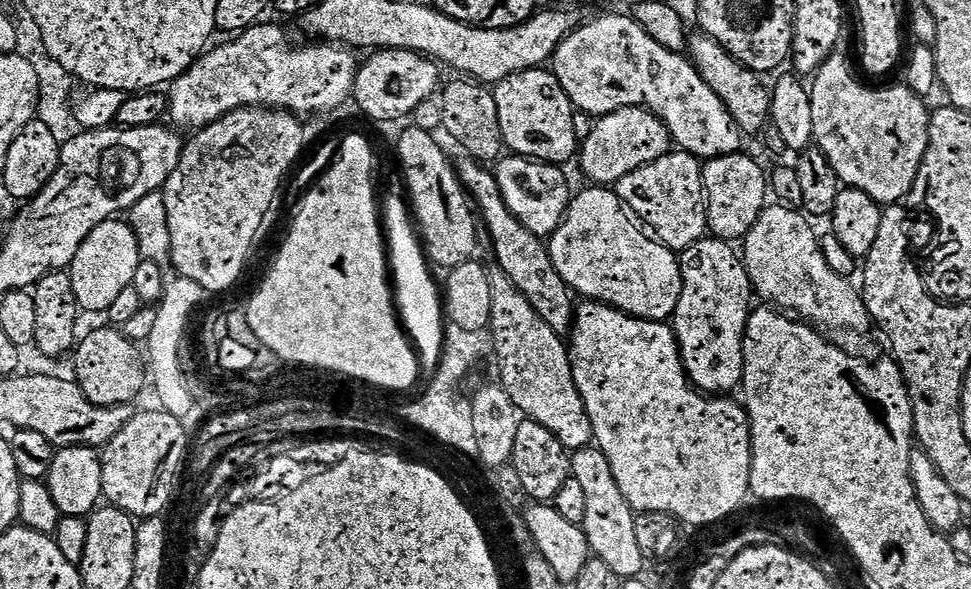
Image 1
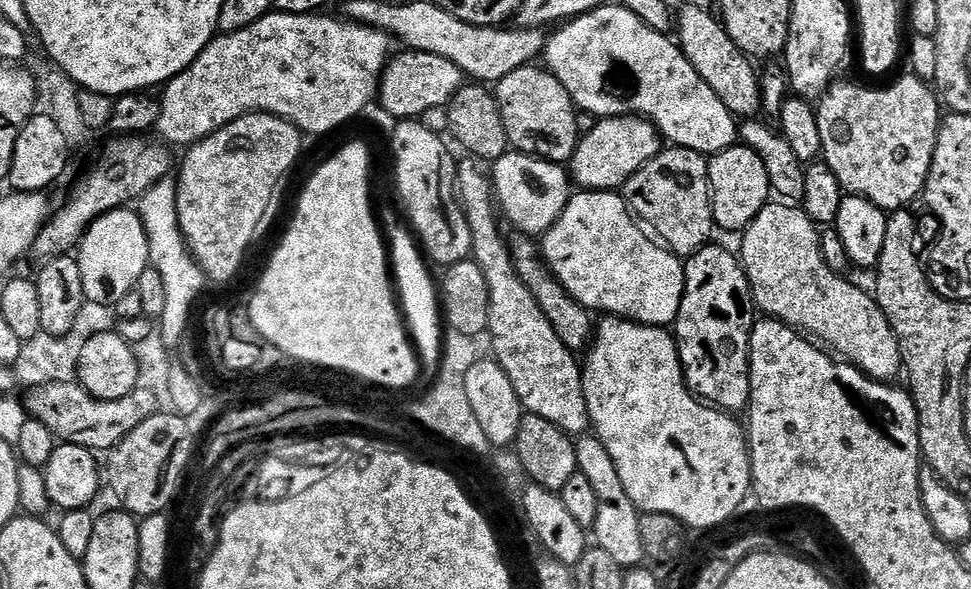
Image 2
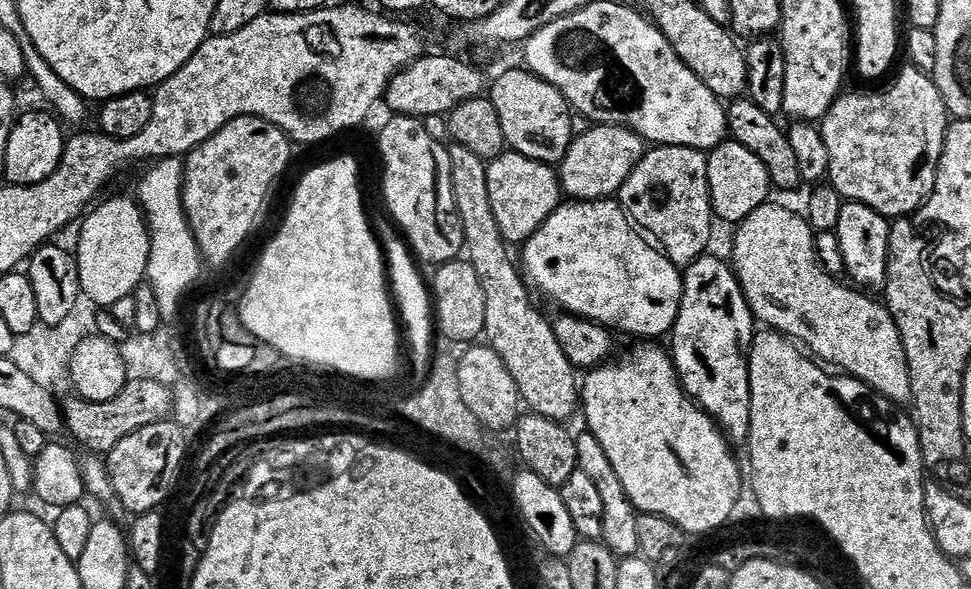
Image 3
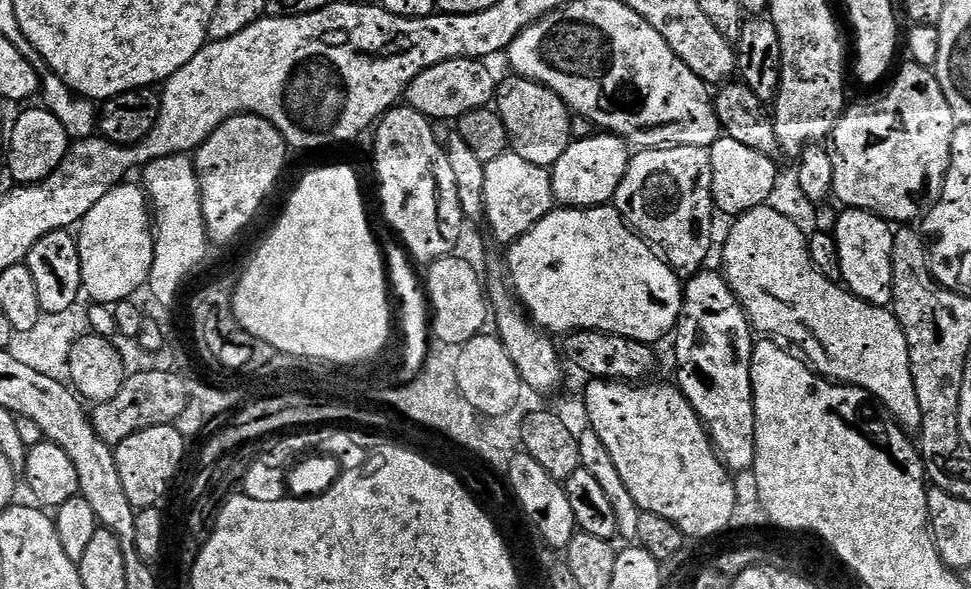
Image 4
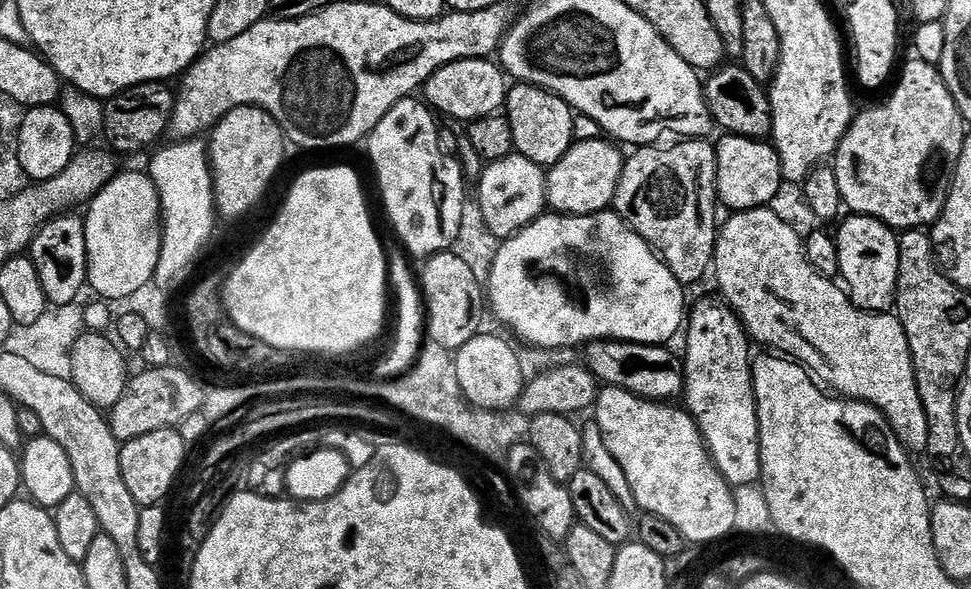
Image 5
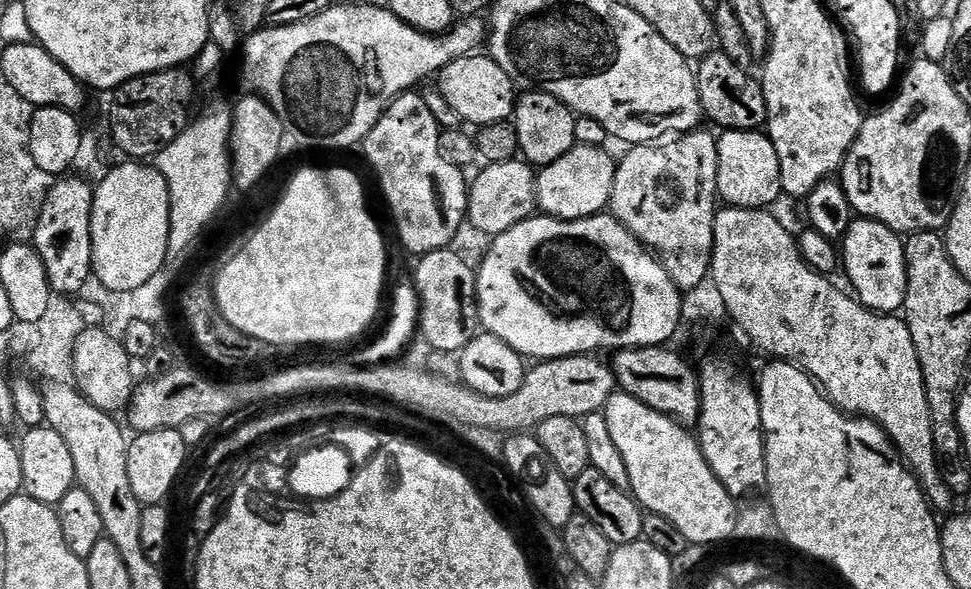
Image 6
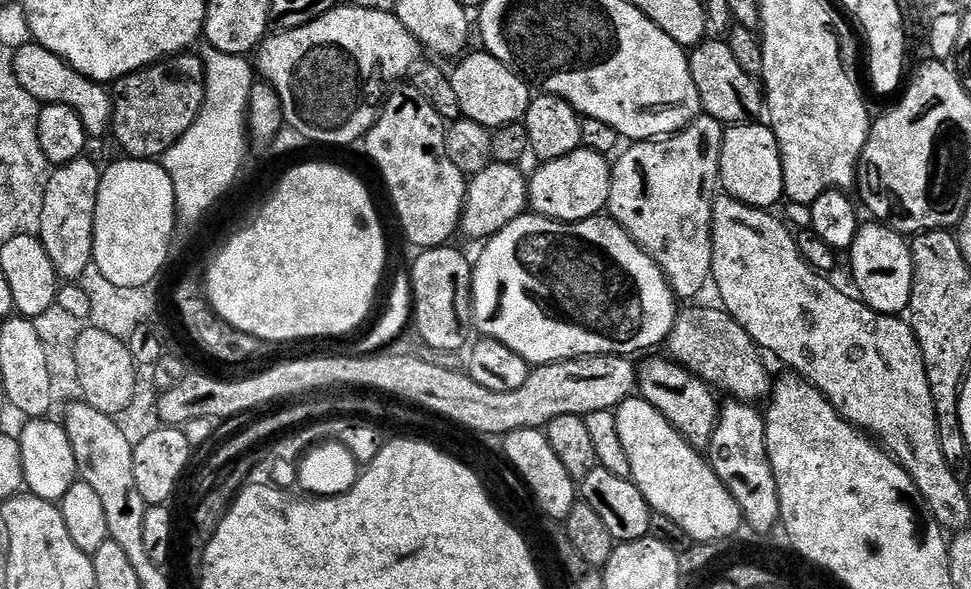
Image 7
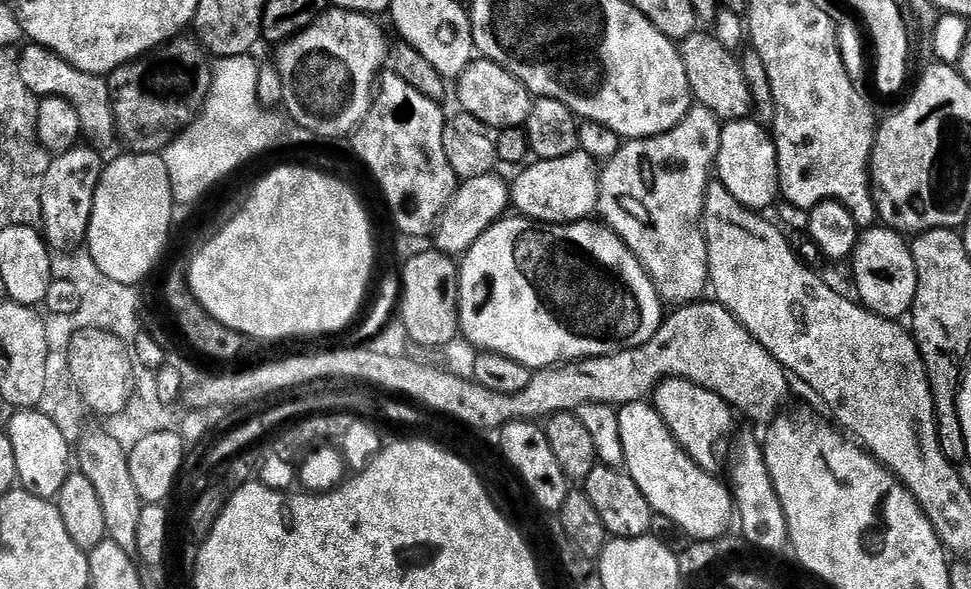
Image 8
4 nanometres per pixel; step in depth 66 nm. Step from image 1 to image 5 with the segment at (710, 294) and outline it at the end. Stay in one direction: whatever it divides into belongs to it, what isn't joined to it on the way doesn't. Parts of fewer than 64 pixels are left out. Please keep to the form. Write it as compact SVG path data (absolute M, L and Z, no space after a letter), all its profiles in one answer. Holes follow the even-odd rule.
M704 300L696 309L689 311L686 316L686 331L684 336L684 356L682 352L682 363L684 366L684 391L683 399L688 399L686 403L687 411L692 413L693 420L696 421L700 436L704 439L704 445L708 447L708 452L712 456L712 460L716 464L716 468L723 474L724 480L731 486L740 486L744 484L753 484L759 481L761 470L761 446L760 446L760 427L758 426L758 410L756 409L756 399L754 398L754 382L752 381L752 361L753 353L748 353L748 344L750 345L750 337L744 330L744 325L740 323L736 313L728 307L727 304L716 300Z

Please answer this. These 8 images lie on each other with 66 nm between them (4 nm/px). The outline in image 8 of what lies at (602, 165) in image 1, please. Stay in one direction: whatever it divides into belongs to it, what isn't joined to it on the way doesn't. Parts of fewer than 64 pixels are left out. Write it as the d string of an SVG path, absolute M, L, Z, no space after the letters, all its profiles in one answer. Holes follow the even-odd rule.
M577 150L562 158L537 159L535 163L529 163L510 188L510 200L519 215L542 224L574 224L589 219L591 212L601 207L602 175L596 169L596 158Z

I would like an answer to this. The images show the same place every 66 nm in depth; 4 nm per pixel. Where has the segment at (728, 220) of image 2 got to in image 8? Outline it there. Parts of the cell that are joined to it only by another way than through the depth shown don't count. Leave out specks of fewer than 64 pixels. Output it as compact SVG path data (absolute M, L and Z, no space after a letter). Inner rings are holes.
M736 118L731 122L725 123L720 131L720 149L716 155L714 165L715 175L719 183L724 185L724 189L738 201L743 208L753 210L764 210L775 200L781 199L780 195L780 167L776 161L776 141L760 124L755 124L752 118Z

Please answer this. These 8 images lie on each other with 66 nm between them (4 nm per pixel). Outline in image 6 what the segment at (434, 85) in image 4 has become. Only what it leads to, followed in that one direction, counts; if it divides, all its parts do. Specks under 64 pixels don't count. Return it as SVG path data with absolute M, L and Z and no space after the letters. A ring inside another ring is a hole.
M473 54L450 62L439 73L440 96L452 112L457 112L468 124L485 126L503 124L513 119L518 99L513 77L492 61L491 55Z

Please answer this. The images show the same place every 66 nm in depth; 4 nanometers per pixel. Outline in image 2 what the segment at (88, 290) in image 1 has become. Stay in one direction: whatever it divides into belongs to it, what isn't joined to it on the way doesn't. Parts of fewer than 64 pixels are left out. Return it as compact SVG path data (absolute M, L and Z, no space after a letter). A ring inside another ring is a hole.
M131 207L115 208L102 214L84 231L75 253L85 301L113 306L123 295L134 291L142 272L150 267L148 239L139 211Z

